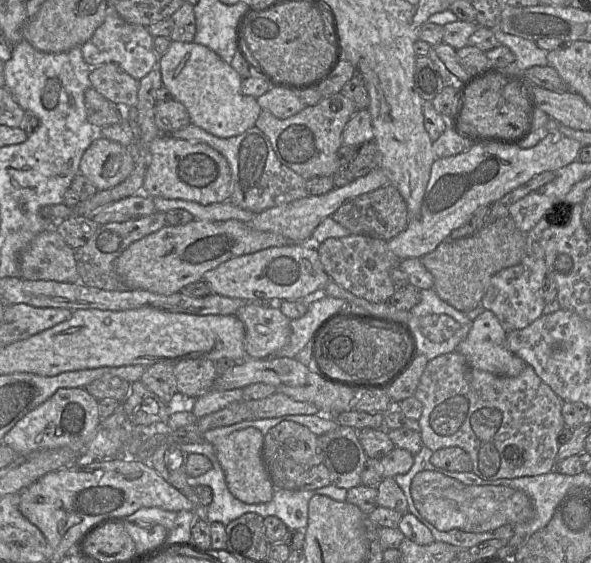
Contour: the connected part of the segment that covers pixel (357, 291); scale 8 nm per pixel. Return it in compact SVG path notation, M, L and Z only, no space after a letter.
M365 235L328 238L317 246L320 262L329 279L353 295L372 303L388 302L395 292L390 271L400 260L389 248L388 241Z

